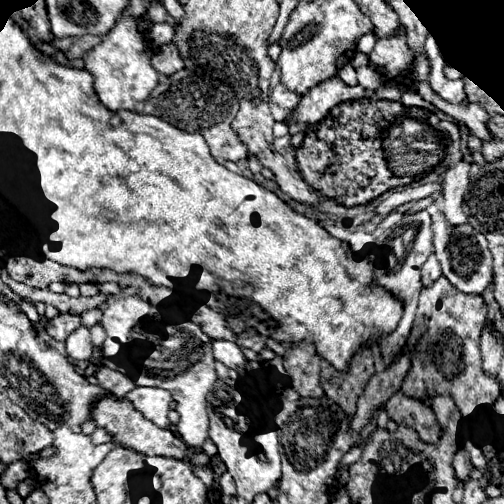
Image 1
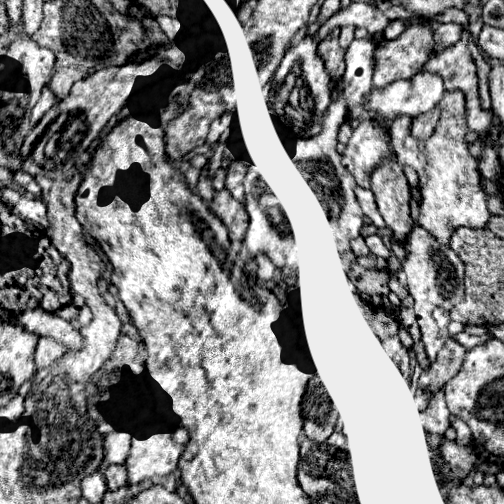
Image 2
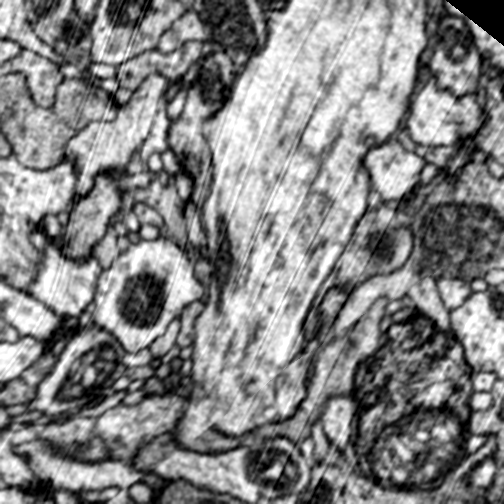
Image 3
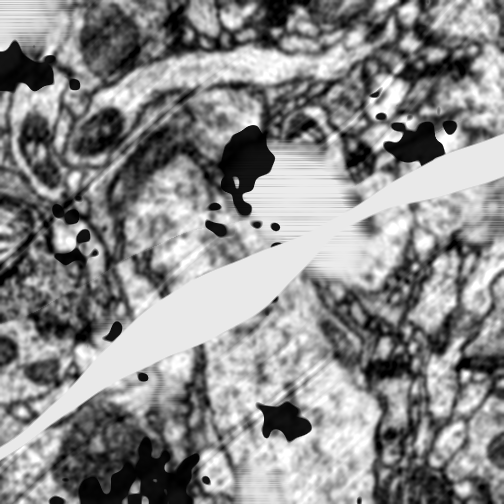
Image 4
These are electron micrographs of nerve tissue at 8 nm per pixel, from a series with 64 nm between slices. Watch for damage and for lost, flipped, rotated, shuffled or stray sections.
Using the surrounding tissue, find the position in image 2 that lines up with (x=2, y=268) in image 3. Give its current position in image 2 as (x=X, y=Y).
(x=428, y=122)

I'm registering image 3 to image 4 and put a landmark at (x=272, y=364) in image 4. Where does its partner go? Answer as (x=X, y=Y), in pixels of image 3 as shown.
(x=276, y=248)

